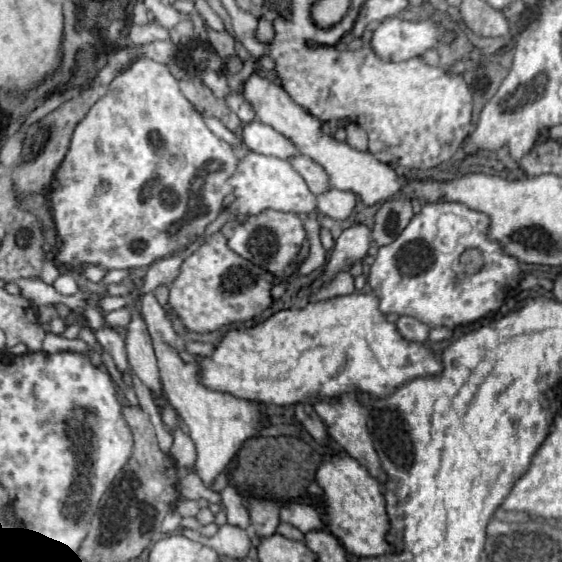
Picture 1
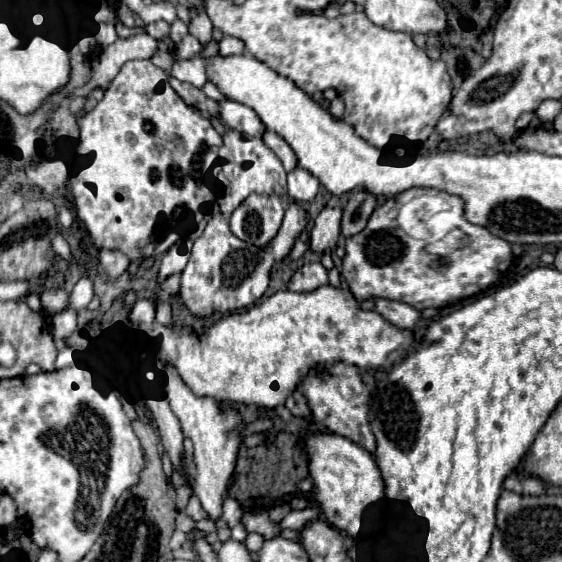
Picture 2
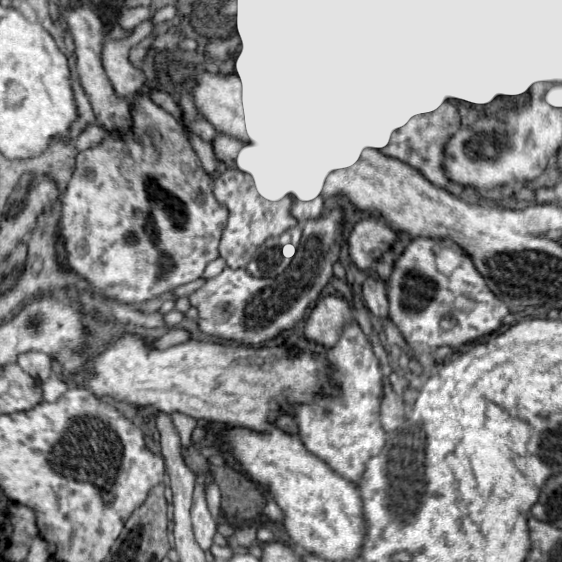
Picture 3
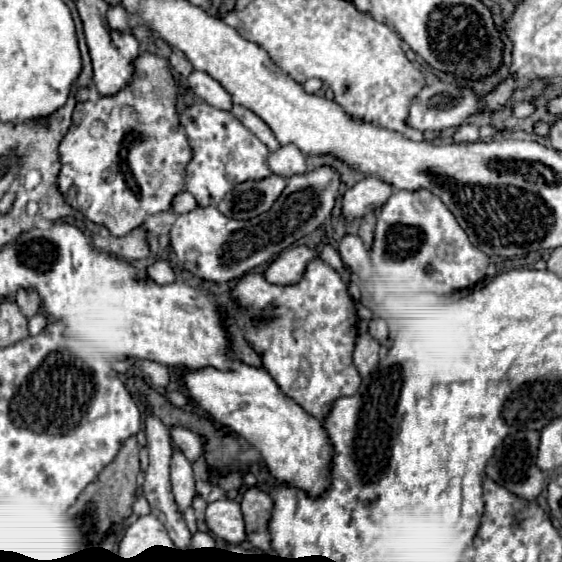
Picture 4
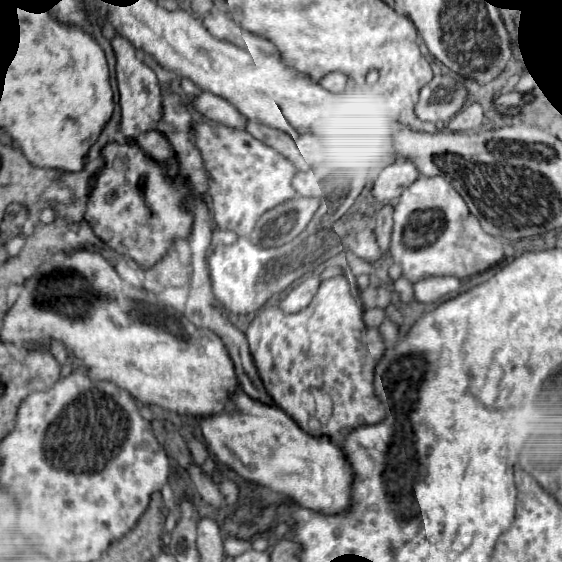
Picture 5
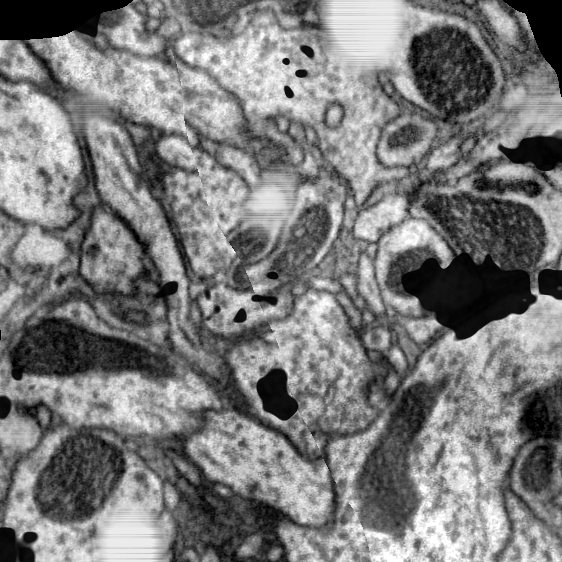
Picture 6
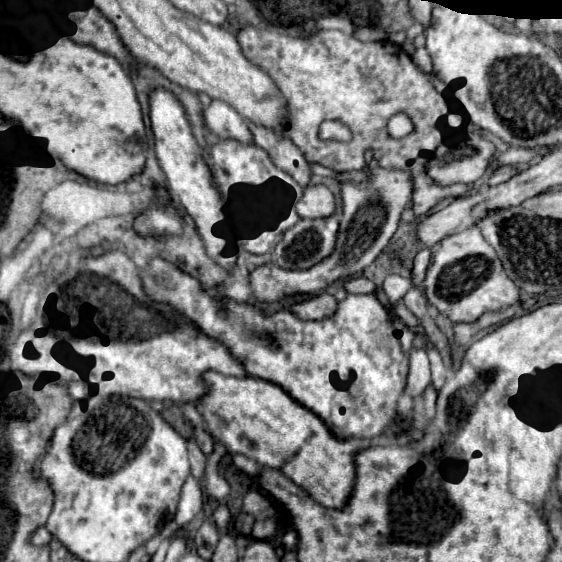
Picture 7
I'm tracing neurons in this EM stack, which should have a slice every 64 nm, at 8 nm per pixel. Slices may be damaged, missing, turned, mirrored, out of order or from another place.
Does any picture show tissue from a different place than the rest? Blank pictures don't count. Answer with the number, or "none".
none

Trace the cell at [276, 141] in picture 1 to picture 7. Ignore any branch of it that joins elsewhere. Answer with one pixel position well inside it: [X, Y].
[221, 119]

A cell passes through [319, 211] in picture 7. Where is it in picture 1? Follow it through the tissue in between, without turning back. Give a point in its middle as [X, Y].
[337, 204]

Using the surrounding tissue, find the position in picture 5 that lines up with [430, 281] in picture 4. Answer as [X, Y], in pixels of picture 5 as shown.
[446, 266]

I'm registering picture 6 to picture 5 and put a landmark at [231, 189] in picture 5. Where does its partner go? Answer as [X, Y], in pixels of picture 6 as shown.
[203, 238]

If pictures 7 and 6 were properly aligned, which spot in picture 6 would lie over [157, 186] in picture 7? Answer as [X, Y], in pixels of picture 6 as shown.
[105, 223]

